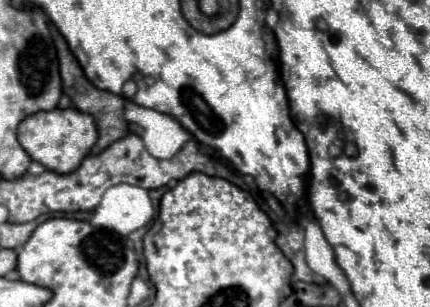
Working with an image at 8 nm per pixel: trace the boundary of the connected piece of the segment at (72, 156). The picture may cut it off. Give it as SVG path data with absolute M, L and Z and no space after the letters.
M76 108L36 112L24 118L18 126L20 146L30 154L34 162L40 162L44 168L52 172L74 172L80 166L80 160L84 160L84 156L88 156L88 152L92 150L96 138L98 130L92 116L82 114Z

